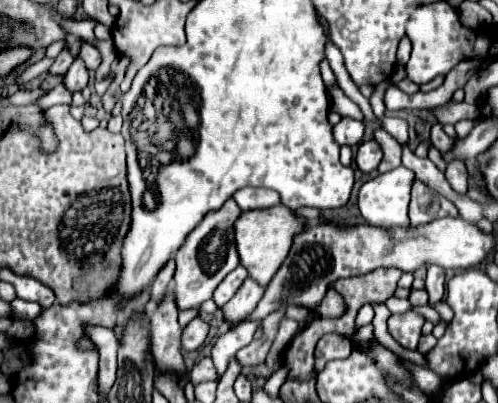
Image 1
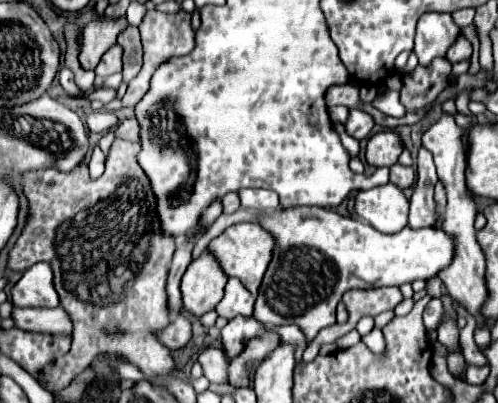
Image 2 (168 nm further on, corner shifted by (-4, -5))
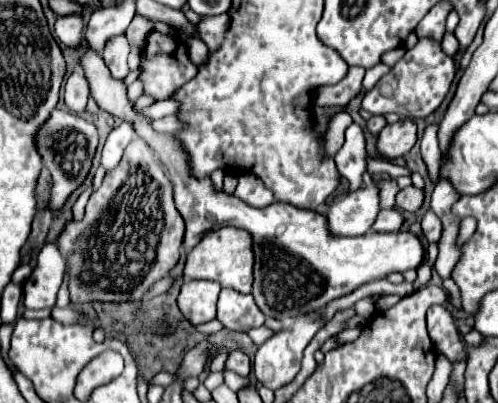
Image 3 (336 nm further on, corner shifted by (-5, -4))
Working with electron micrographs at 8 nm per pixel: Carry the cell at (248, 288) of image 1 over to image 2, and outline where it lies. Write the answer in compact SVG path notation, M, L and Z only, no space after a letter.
M234 317L232 321L228 321L228 325L222 329L222 345L224 345L224 353L228 355L228 359L238 357L242 349L246 347L246 343L252 337L256 337L262 329L264 325L258 323L254 317L250 319Z

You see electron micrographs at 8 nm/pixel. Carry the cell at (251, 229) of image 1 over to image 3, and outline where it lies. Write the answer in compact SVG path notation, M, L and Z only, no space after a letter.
M225 226L207 232L207 236L203 236L203 240L187 254L185 276L191 280L201 280L201 278L215 280L223 288L233 288L243 294L249 294L253 284L253 264L255 264L255 256L253 256L251 234L241 228Z

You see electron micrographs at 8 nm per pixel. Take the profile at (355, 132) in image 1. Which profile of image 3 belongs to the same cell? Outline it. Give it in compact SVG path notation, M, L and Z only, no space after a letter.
M419 40L415 48L407 50L407 54L391 68L391 72L387 76L383 76L377 86L369 92L365 92L365 98L363 98L363 104L361 108L369 114L389 114L389 112L395 112L399 114L401 118L427 118L431 112L437 110L437 106L443 102L451 82L453 82L453 76L455 76L455 64L453 64L453 58L449 58L443 50L441 50L441 44L435 44L431 40Z

